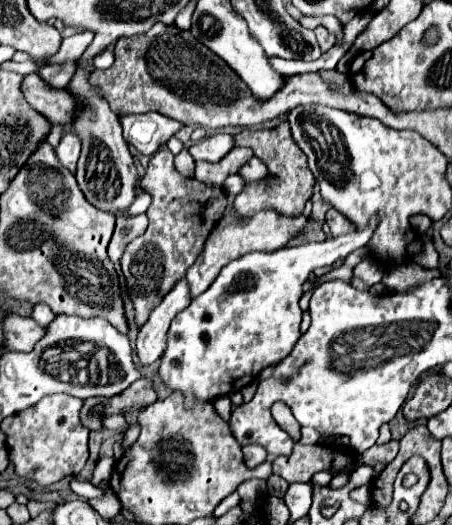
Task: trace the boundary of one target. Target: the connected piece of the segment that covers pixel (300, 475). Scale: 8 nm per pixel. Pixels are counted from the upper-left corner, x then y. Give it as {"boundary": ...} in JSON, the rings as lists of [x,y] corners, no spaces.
{"boundary":[[[297,444],[289,456],[277,456],[273,460],[273,474],[287,482],[309,482],[315,472],[333,468],[341,472],[353,464],[353,456],[329,446],[303,446]]]}

